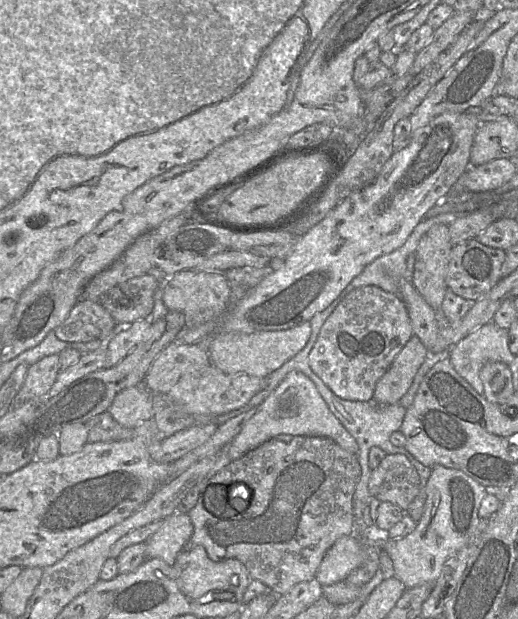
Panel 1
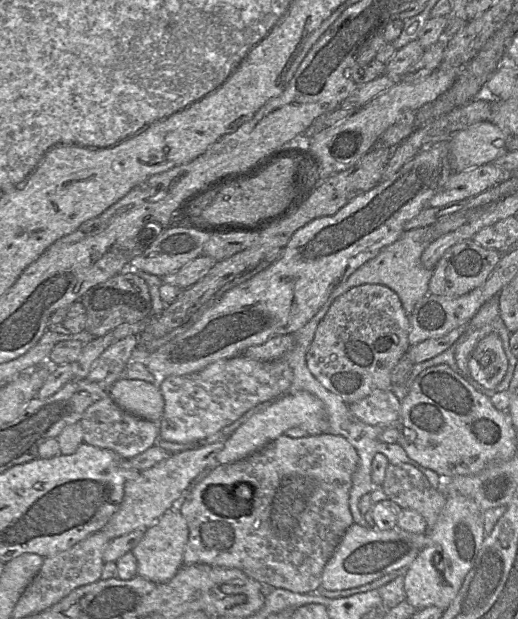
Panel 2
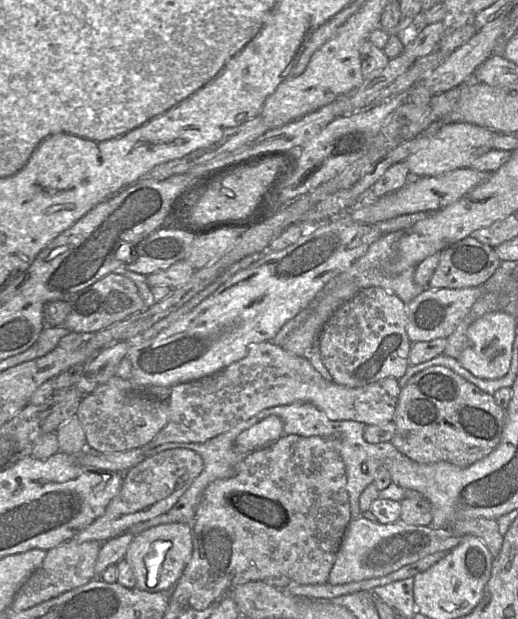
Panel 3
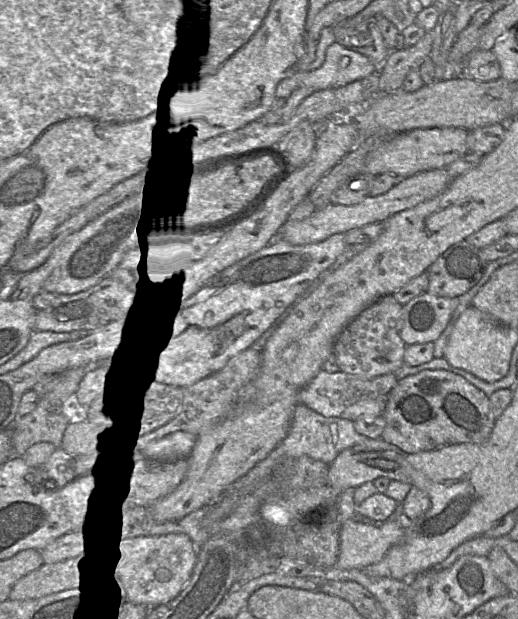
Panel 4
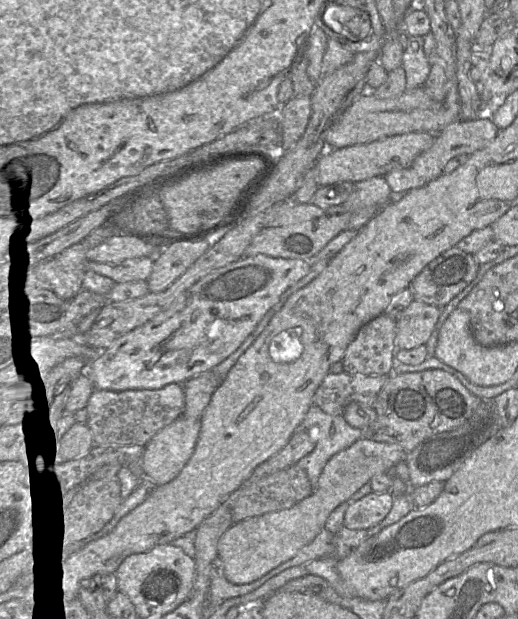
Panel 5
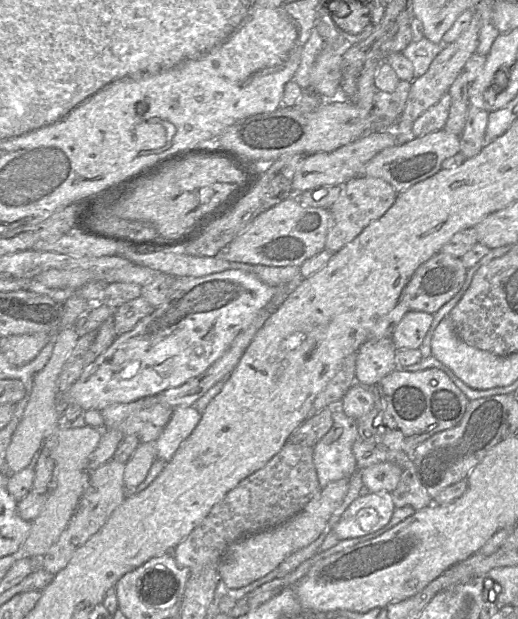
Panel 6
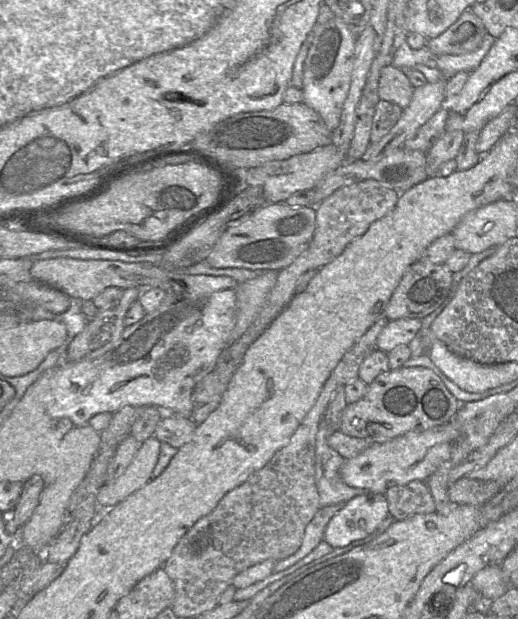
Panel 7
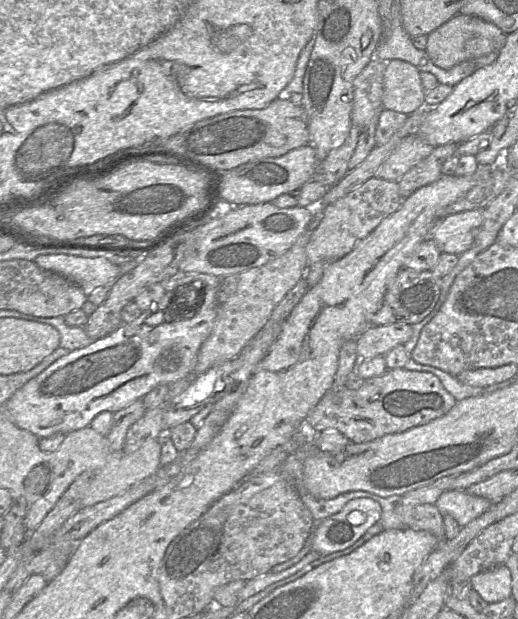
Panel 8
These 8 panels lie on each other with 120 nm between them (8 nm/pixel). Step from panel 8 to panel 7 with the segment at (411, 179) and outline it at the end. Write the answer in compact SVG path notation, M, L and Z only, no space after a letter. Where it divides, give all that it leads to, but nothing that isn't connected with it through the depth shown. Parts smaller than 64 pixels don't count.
M462 130L445 131L426 153L426 171L429 177L438 175L441 167L454 159L462 145L465 132Z

